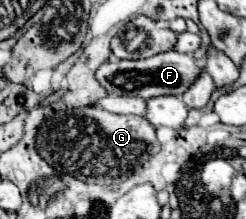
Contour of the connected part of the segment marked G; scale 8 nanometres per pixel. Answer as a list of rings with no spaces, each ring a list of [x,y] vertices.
[[[96,106],[56,112],[38,130],[36,146],[40,156],[58,172],[66,172],[82,182],[94,184],[118,184],[124,182],[136,160],[148,152],[148,146],[156,142],[156,130],[144,116],[112,114]]]

